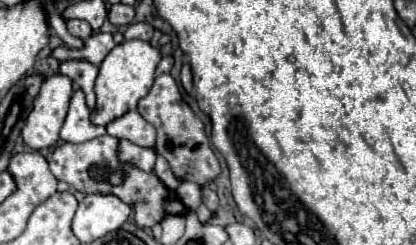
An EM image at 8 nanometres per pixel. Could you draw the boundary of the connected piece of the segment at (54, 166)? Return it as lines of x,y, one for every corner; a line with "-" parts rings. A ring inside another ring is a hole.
102,135
90,139
86,143
62,143
54,149
50,157
50,171
58,181
70,183
74,189
82,193
110,193
120,197
124,203
130,203
136,211
136,223
140,227
152,227
160,223
166,215
182,215
184,205
180,199
170,197
168,189
160,183
154,173
144,173
132,165
124,165
116,157
118,139
110,135

